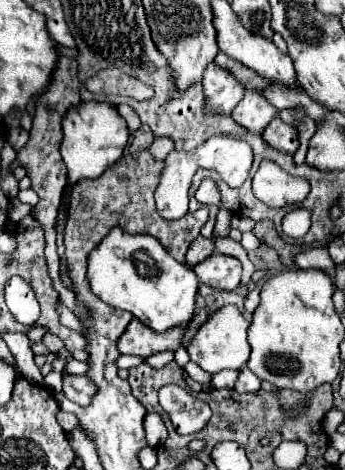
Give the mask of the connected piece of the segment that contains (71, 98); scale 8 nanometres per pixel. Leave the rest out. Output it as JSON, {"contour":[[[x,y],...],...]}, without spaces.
{"contour":[[[60,57],[58,61],[58,69],[54,71],[54,81],[48,89],[46,95],[42,95],[38,99],[36,105],[36,117],[34,117],[34,125],[30,129],[30,139],[28,143],[16,153],[18,163],[28,171],[28,177],[32,181],[32,189],[38,193],[40,201],[34,209],[34,217],[46,227],[46,259],[48,259],[48,267],[50,267],[50,275],[54,279],[54,287],[60,291],[60,299],[80,320],[89,318],[89,311],[82,303],[78,303],[72,290],[62,287],[60,279],[58,279],[58,269],[60,269],[60,257],[56,253],[56,217],[58,217],[58,207],[60,207],[60,199],[62,199],[62,191],[66,187],[68,181],[68,171],[66,165],[60,157],[60,145],[62,145],[62,119],[68,113],[68,109],[72,105],[80,103],[80,79],[78,79],[78,63],[76,59],[70,57]]]}

